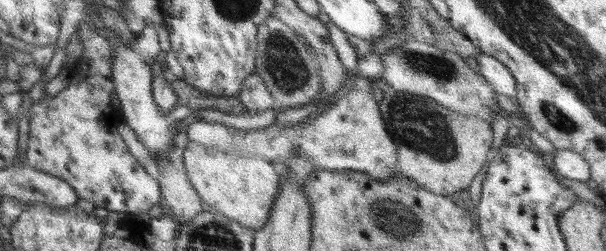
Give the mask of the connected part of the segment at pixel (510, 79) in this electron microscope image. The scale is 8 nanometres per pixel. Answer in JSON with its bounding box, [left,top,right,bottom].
[476,53,517,100]

